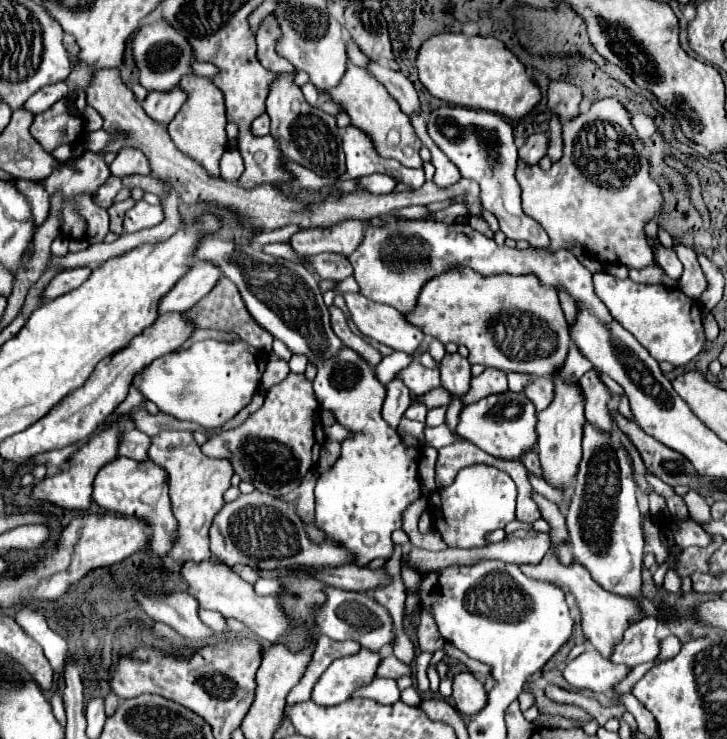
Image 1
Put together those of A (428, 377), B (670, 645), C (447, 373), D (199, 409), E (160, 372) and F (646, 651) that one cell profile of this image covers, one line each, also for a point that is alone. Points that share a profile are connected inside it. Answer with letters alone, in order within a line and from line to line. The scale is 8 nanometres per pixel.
A
B
C
D E
F

